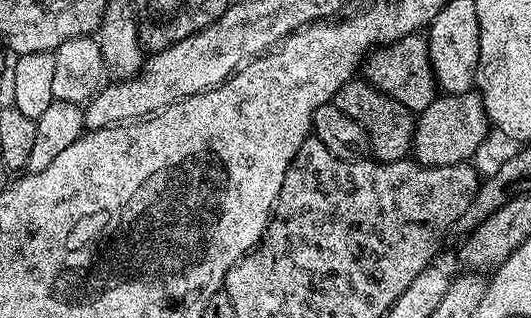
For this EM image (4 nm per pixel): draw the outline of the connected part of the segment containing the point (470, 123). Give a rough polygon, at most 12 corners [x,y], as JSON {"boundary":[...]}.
{"boundary":[[482,95],[435,96],[415,119],[423,166],[469,163],[491,133]]}

